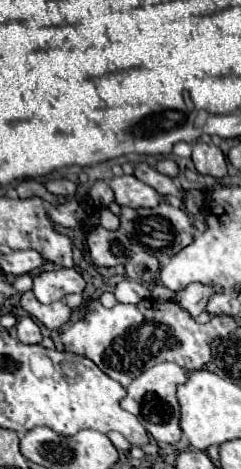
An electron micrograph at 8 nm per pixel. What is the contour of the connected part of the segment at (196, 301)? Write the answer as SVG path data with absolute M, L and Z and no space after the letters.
M191 283L185 289L177 291L177 303L181 303L181 307L185 307L193 317L197 317L205 309L205 305L213 293L215 293L213 285Z

